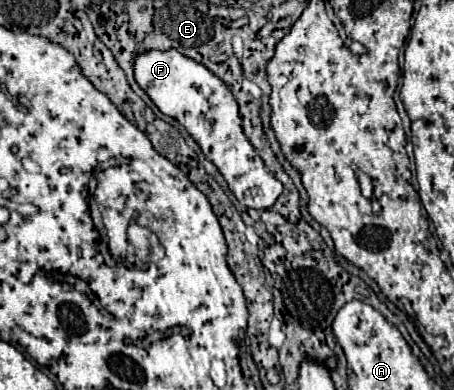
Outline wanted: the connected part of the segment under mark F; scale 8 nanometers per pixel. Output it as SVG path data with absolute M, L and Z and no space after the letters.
M170 48L134 52L134 78L162 114L176 118L188 130L204 156L216 164L242 206L254 210L268 210L274 206L282 194L282 182L264 166L262 158L246 138L238 104L230 88L216 74Z

